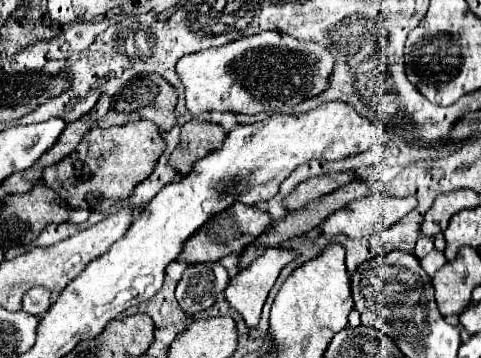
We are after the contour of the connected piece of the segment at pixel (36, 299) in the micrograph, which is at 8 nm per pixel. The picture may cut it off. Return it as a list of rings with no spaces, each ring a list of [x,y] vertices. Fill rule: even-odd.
[[[34,287],[24,295],[24,311],[42,317],[52,305],[52,293],[46,287]]]

